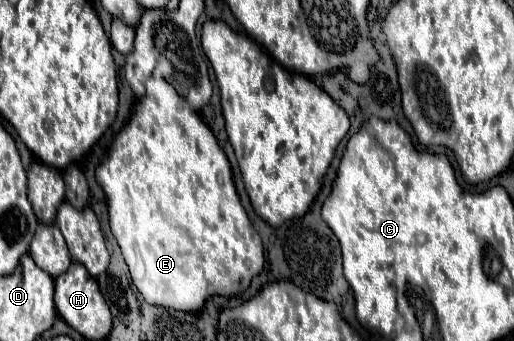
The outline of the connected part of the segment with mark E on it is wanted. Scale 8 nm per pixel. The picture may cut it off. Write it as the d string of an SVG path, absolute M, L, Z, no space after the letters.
M153 78L151 82L147 82L145 96L139 98L127 126L117 134L115 142L111 144L111 148L105 152L101 164L97 166L97 184L103 188L103 192L107 196L111 232L113 232L113 236L117 238L117 242L121 246L121 252L123 252L125 262L129 266L131 280L133 280L135 288L141 292L141 296L149 304L167 306L167 308L185 310L185 312L197 312L197 310L203 308L205 300L209 296L213 296L213 294L221 294L221 296L241 294L243 288L251 282L251 278L257 276L263 270L263 264L265 264L263 244L261 244L261 238L255 232L253 224L249 222L247 212L243 210L243 206L239 202L239 196L237 196L235 186L233 186L233 174L231 174L231 166L229 166L227 156L219 148L217 138L213 136L211 128L201 120L201 116L195 110L191 110L191 106L187 106L185 98L179 98L179 94L175 94L175 88L165 78Z

